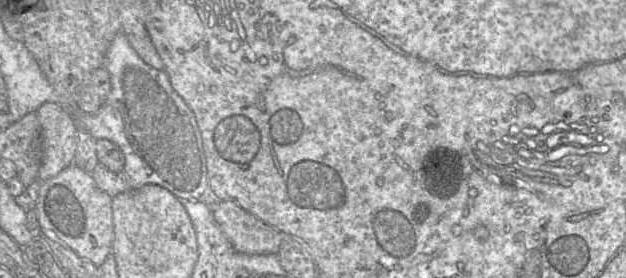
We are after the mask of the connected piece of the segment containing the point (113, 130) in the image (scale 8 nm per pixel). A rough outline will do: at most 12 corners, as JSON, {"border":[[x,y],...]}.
{"border":[[123,32],[103,67],[111,90],[79,130],[113,142],[113,198],[155,184],[214,202],[195,115],[166,71]]}

